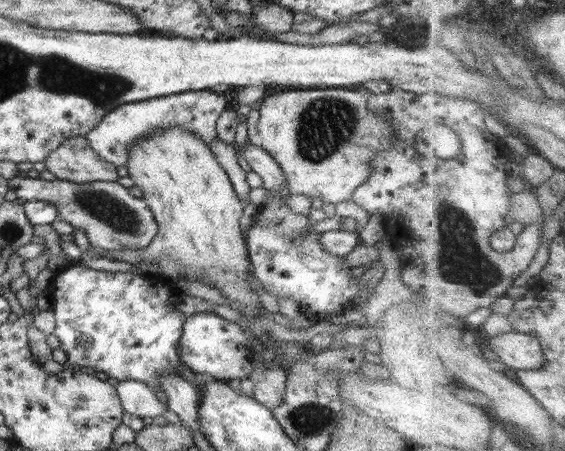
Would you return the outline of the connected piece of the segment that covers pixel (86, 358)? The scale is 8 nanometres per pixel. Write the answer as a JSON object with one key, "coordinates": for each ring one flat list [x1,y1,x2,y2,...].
{"coordinates":[[66,264,60,266,58,270,52,273,50,284,47,285,47,294,52,298,52,314,57,323,53,332,56,338,60,339,60,349,67,354,67,360,76,369,83,366,91,366,96,371,105,372,109,377,123,380,139,380,145,382,148,386,154,387,159,392,159,378,166,373,177,373,178,366,181,364,178,354,178,343,181,337,182,323,186,320,186,315,178,309,177,302,181,298,176,289,175,282,165,280,161,277,146,277,131,272,116,272,94,270,92,268,81,266,80,264]]}

